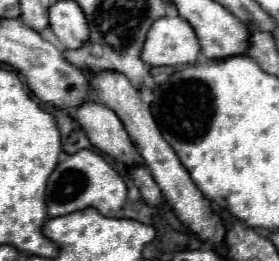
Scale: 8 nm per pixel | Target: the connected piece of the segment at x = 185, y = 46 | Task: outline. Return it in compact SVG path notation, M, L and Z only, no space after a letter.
M161 16L153 22L153 26L147 32L141 50L141 60L149 66L189 66L189 62L197 62L199 50L201 46L189 22L185 22L181 16Z

